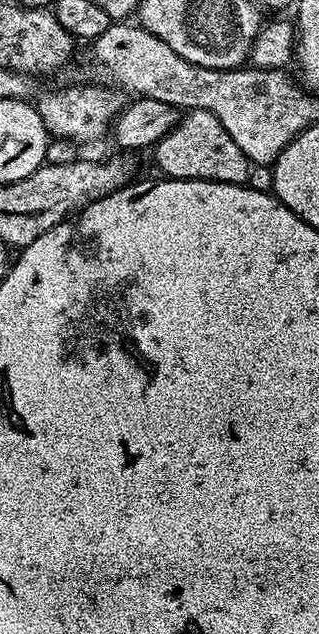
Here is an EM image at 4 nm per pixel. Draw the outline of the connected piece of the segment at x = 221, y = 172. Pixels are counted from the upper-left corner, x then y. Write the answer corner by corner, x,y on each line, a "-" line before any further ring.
190,111
179,123
156,143
154,148
159,174
169,179
205,179
215,183
247,184
250,164
247,157
234,145
234,137
222,129
222,121
214,113

